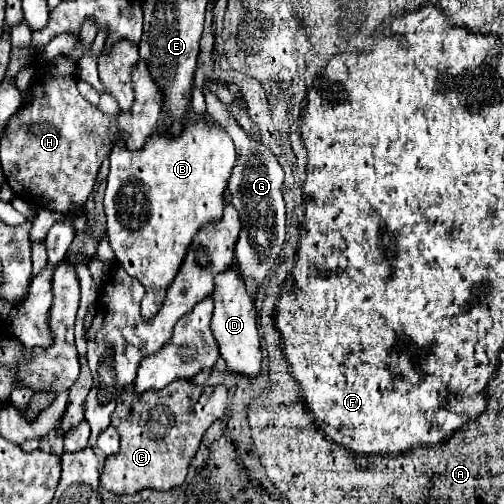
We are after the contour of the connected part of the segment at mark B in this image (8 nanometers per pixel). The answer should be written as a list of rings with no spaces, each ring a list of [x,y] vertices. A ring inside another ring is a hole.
[[[188,114],[188,118],[184,120],[184,132],[178,140],[172,140],[170,136],[150,136],[144,150],[138,152],[126,150],[122,142],[114,146],[110,154],[110,174],[104,196],[108,238],[118,264],[146,288],[146,296],[142,298],[140,310],[144,320],[154,318],[160,310],[166,290],[172,284],[180,264],[184,262],[184,256],[196,232],[204,224],[216,224],[220,220],[224,210],[224,190],[232,174],[234,160],[236,152],[232,138],[224,136],[224,132],[208,118],[200,118],[194,114]]]

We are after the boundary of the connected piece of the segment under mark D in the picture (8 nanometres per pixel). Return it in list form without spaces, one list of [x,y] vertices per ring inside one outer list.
[[[236,268],[216,276],[216,288],[212,298],[216,300],[212,332],[218,342],[220,354],[226,360],[228,370],[234,374],[242,374],[244,378],[258,378],[262,374],[262,348],[260,348],[260,336],[256,328],[256,310],[252,298],[246,292],[246,284],[238,276]]]

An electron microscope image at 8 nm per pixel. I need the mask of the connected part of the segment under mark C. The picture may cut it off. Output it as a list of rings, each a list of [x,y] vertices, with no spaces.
[[[176,380],[166,390],[136,394],[124,390],[112,412],[112,426],[120,434],[120,452],[106,458],[100,484],[112,494],[136,494],[140,490],[172,490],[184,484],[188,466],[198,452],[206,428],[226,410],[224,386],[194,386]]]

